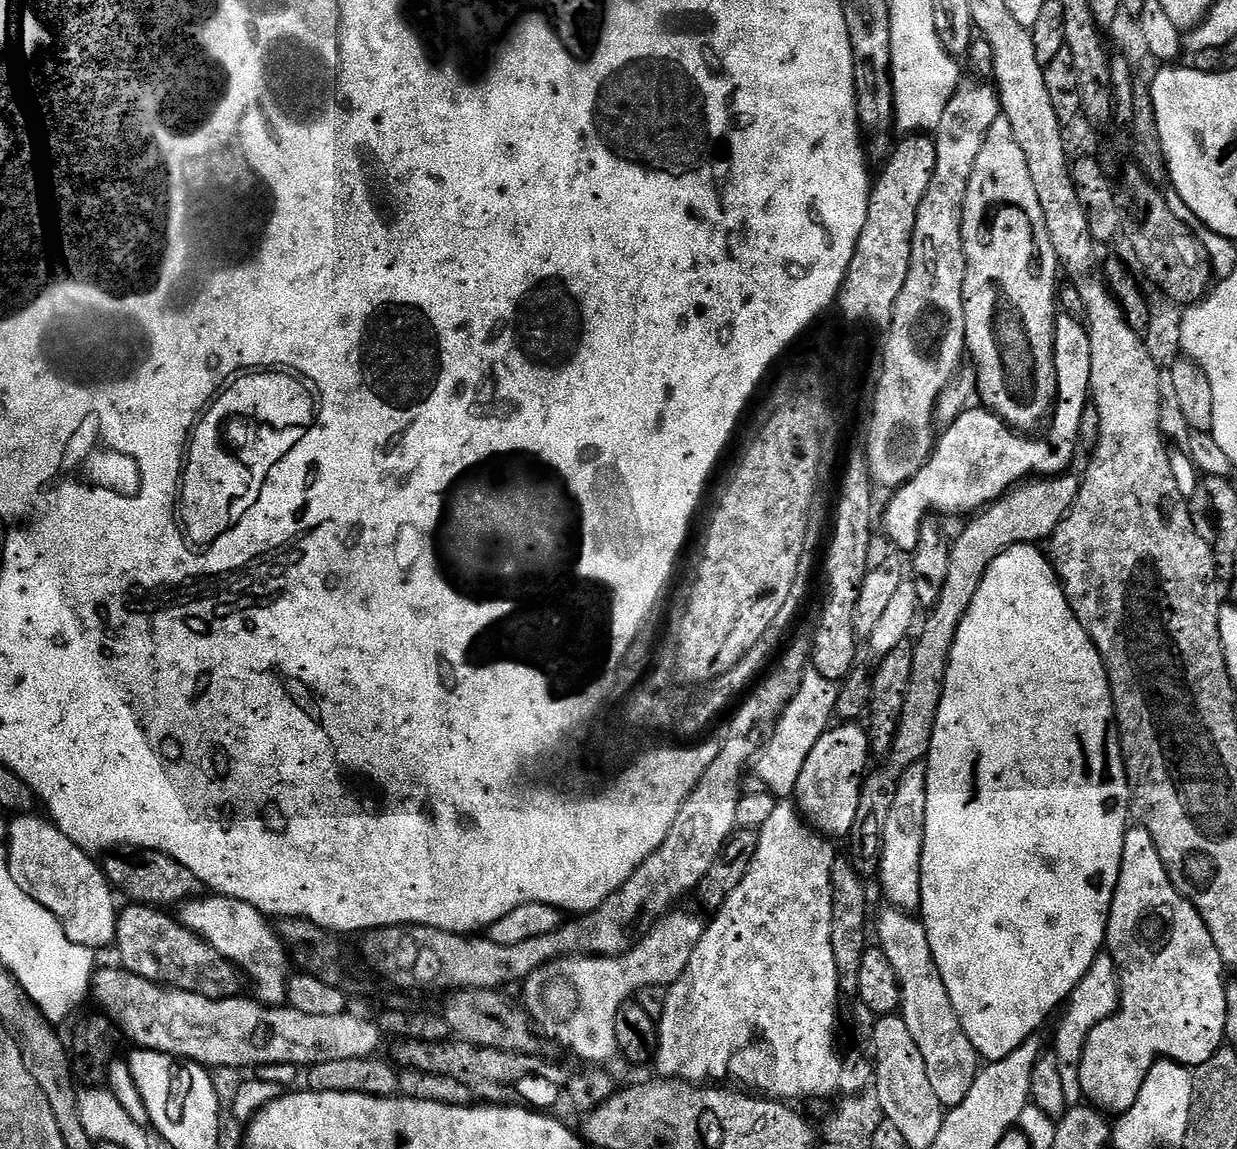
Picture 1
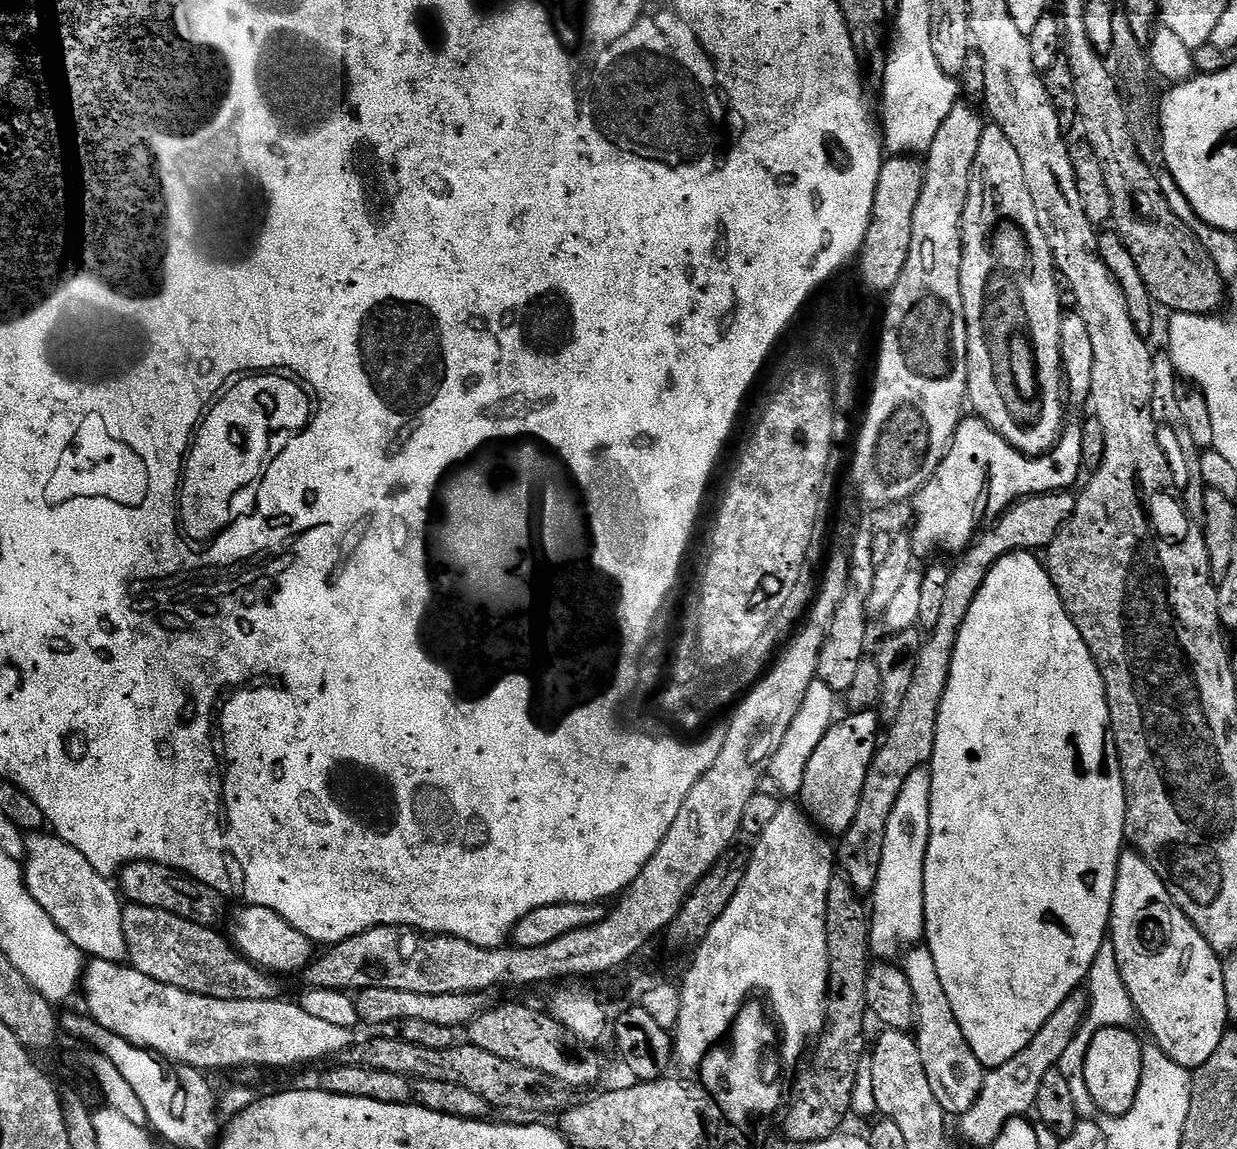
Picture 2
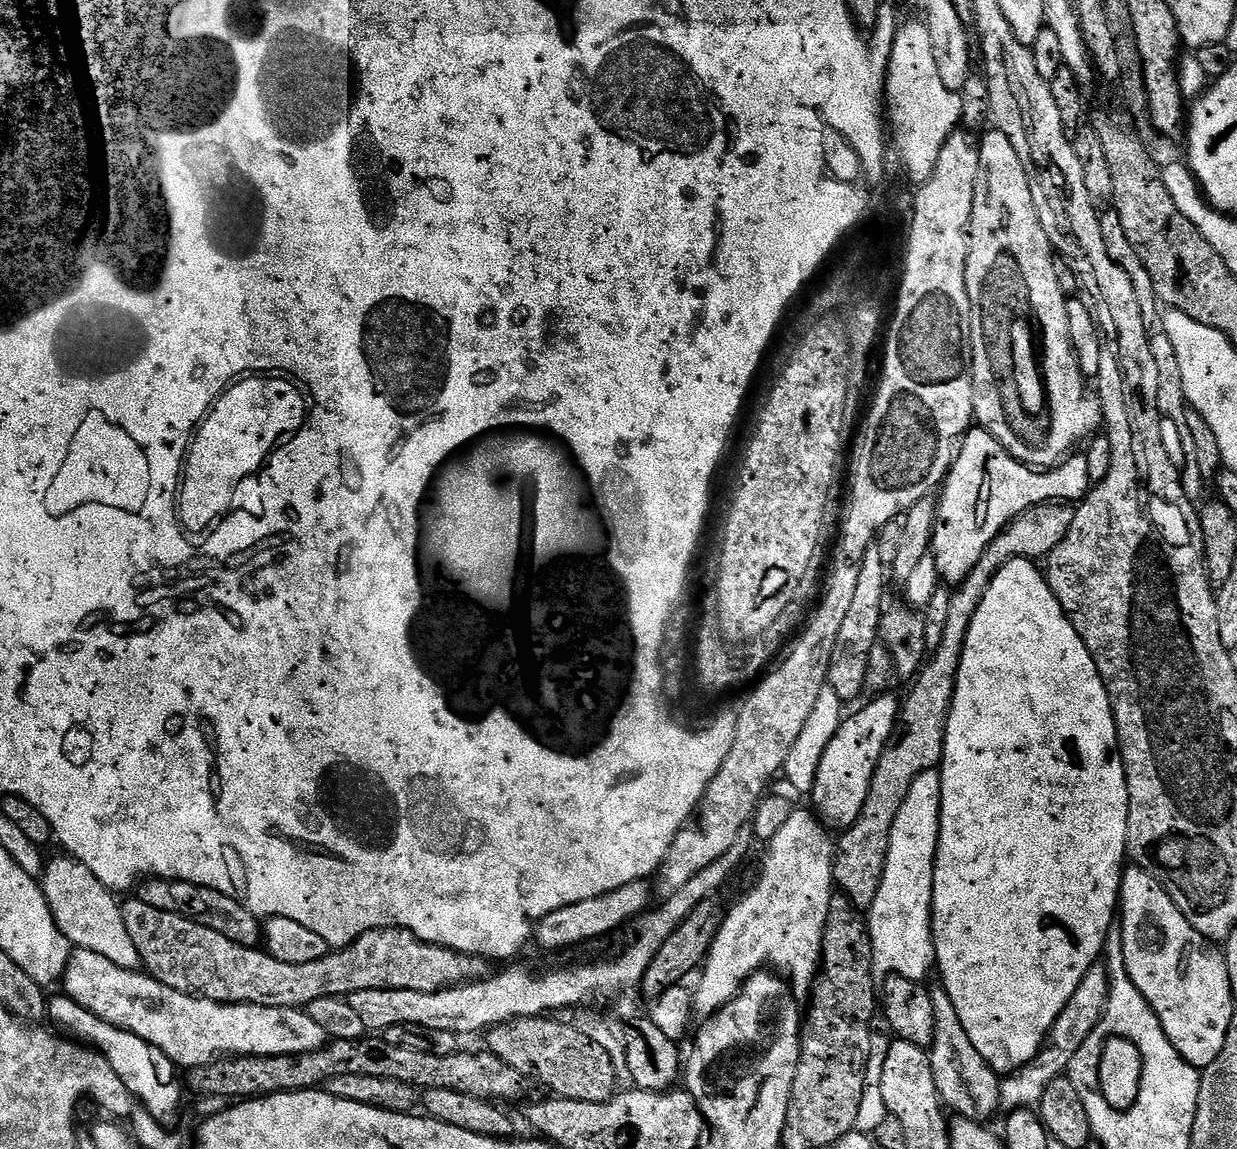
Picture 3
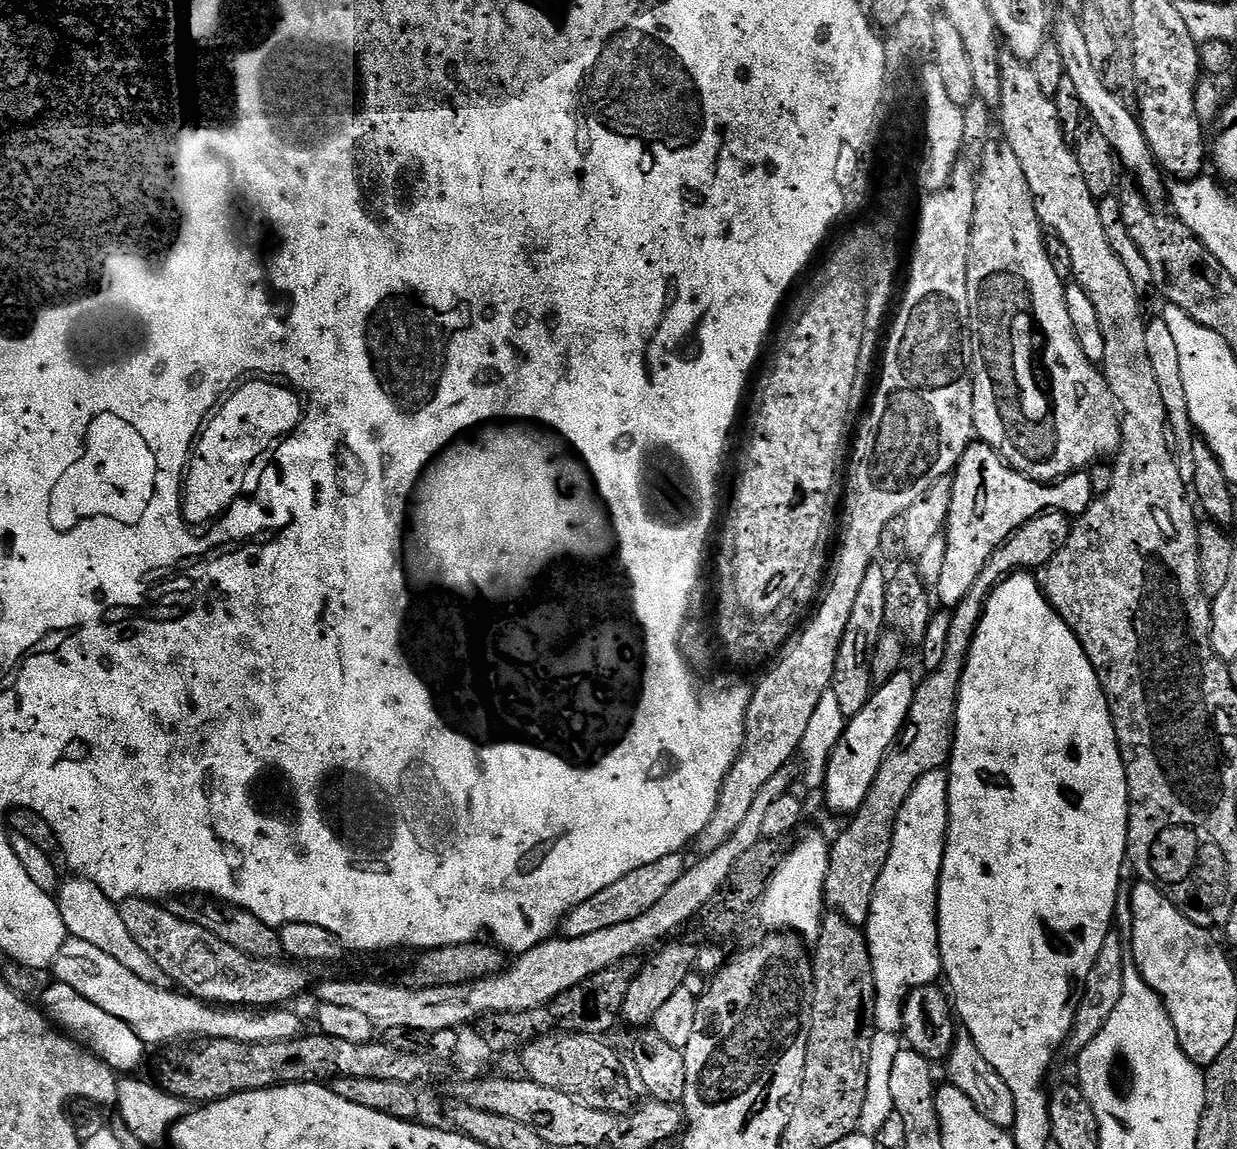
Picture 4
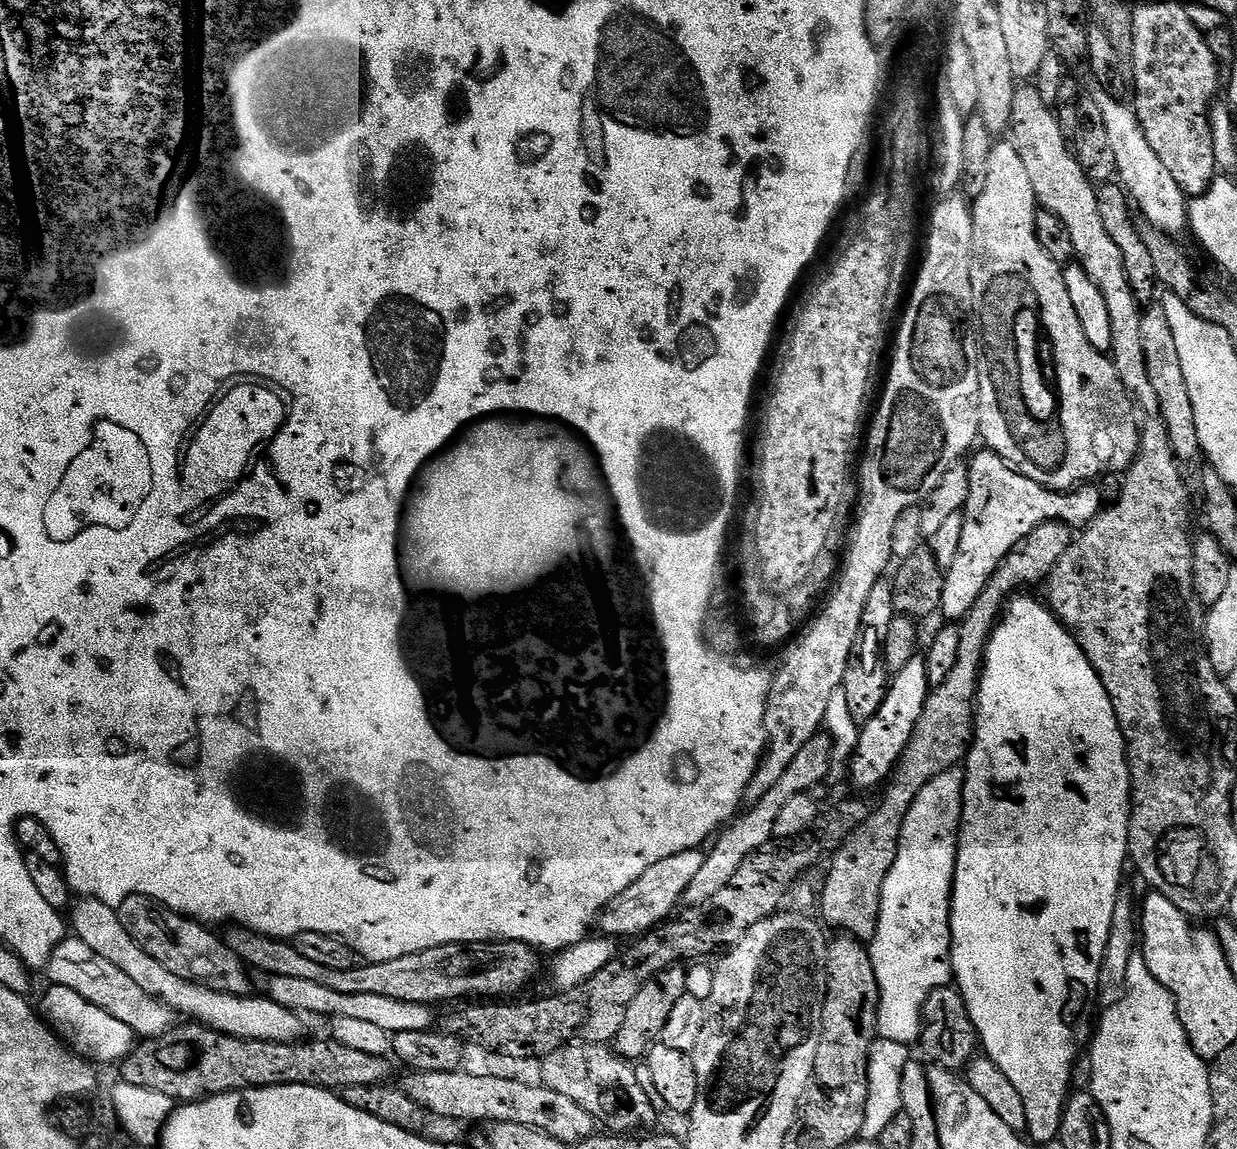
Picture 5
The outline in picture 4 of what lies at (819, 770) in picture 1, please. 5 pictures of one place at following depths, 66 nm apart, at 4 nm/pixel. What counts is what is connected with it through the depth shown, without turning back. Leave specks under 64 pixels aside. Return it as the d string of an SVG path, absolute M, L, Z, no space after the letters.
M901 670L888 682L879 685L860 713L845 723L842 738L836 749L832 751L832 757L827 760L828 770L824 774L822 795L830 811L855 814L862 806L866 794L870 794L870 786L886 754L899 740L900 733L908 722L916 685L917 681L912 680L908 670Z

